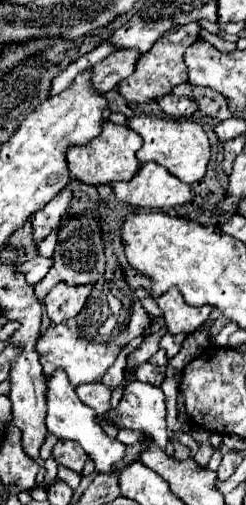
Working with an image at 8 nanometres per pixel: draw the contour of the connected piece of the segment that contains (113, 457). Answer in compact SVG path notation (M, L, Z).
M57 370L49 376L45 376L47 380L47 392L45 392L45 398L47 398L47 418L45 418L45 424L49 428L51 434L55 434L57 438L69 438L69 440L75 440L83 446L83 450L95 460L95 468L97 472L109 472L109 468L121 460L121 456L125 454L125 446L115 440L115 438L109 438L101 426L97 426L95 418L96 413L91 408L85 408L85 404L79 400L77 392L75 392L75 386L69 384L69 378L65 376L65 372Z

